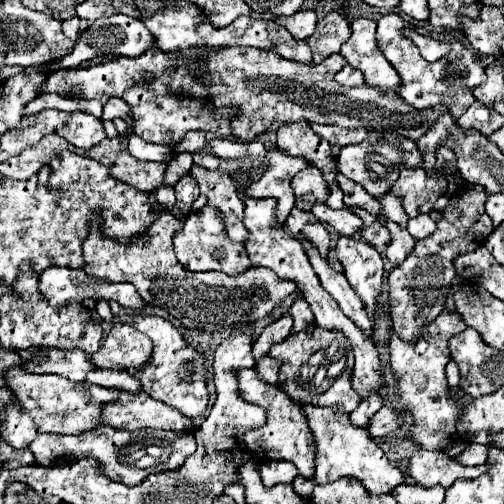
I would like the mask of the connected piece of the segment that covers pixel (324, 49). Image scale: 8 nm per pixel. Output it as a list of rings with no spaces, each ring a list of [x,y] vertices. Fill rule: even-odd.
[[[331,11],[316,24],[314,34],[306,40],[306,44],[312,50],[312,60],[318,64],[320,60],[338,52],[340,46],[348,40],[348,36],[350,36],[348,18],[342,12]]]

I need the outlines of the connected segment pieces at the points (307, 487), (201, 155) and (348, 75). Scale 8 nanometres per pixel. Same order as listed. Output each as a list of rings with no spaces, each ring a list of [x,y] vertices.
[[[296,476],[294,482],[292,482],[294,490],[300,494],[300,496],[312,496],[312,488],[314,488],[314,482],[310,478],[304,478],[304,476]]]
[[[198,152],[198,154],[194,154],[194,164],[208,168],[208,170],[216,170],[220,166],[220,158],[216,158],[214,154],[208,154],[208,152]]]
[[[344,66],[340,72],[336,72],[334,80],[344,88],[354,88],[364,84],[364,74],[360,70],[354,70],[352,66]]]

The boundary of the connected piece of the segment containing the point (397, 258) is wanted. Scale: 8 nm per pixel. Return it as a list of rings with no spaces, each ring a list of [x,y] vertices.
[[[380,220],[380,222],[390,230],[392,238],[390,238],[388,246],[386,246],[386,256],[392,262],[392,266],[396,266],[396,264],[400,264],[408,256],[408,252],[412,252],[416,240],[408,234],[408,230],[400,228],[398,224],[394,224],[390,220]]]

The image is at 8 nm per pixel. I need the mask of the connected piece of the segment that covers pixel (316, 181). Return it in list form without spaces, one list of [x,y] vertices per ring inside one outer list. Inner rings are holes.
[[[308,166],[304,172],[296,174],[296,180],[292,180],[292,188],[296,192],[296,206],[302,210],[312,208],[312,200],[326,202],[330,196],[328,182],[324,180],[324,174],[316,166]]]

